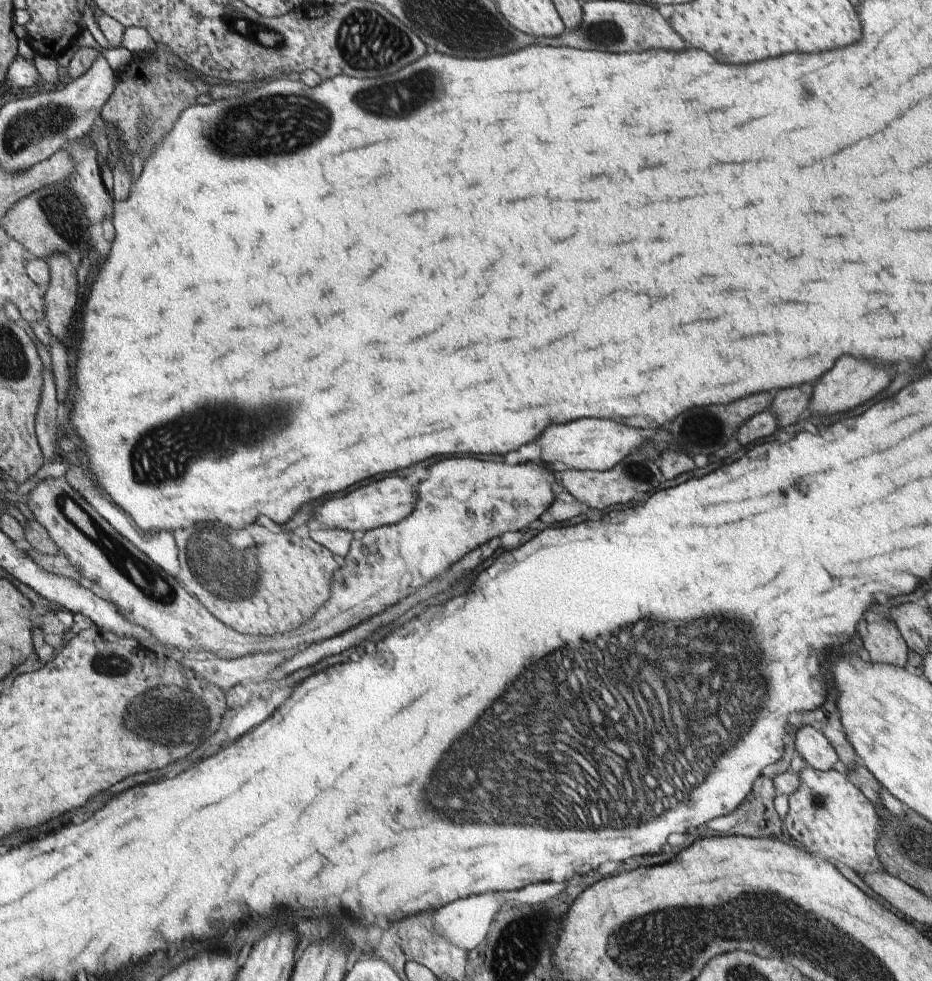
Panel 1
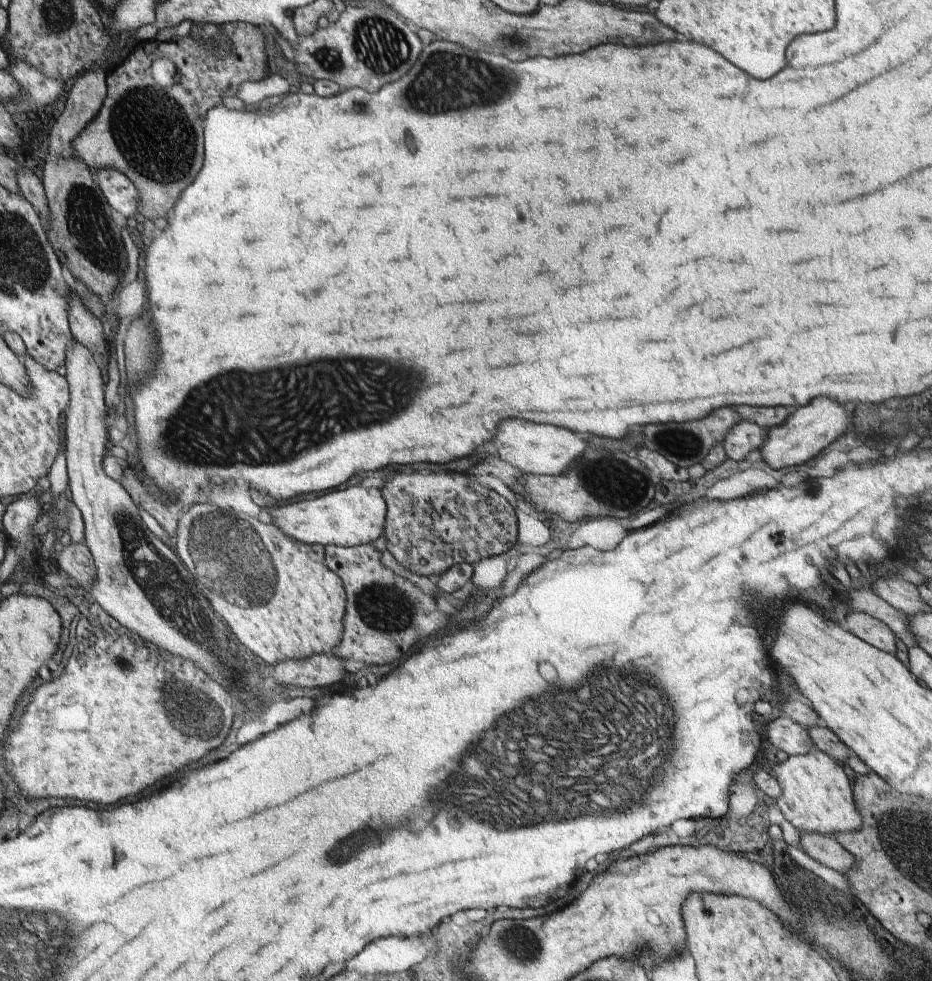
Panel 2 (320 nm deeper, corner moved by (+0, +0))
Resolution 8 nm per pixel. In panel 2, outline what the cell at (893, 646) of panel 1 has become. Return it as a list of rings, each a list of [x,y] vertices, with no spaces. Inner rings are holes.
[[[853,611],[846,616],[848,630],[864,642],[875,646],[878,650],[896,654],[896,636],[887,624],[864,612]]]

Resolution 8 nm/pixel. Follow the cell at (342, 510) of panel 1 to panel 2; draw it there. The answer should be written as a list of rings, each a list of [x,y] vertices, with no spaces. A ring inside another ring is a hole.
[[[353,485],[344,490],[326,491],[317,498],[288,502],[268,508],[272,523],[286,536],[309,545],[353,547],[373,543],[386,528],[387,503],[380,489]]]

